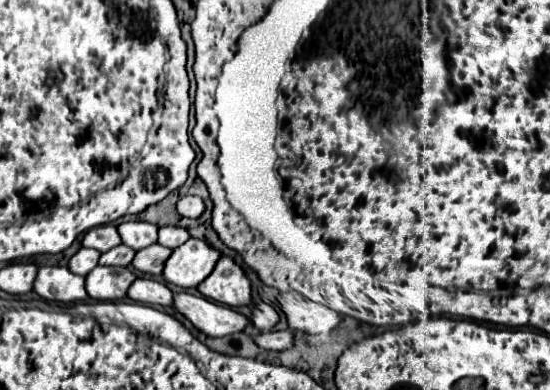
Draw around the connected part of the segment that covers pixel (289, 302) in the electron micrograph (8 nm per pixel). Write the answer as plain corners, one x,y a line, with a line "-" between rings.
279,293
277,303
287,317
287,323
293,331
303,333
323,333
339,325
339,313
327,309
319,303
307,301
299,293

